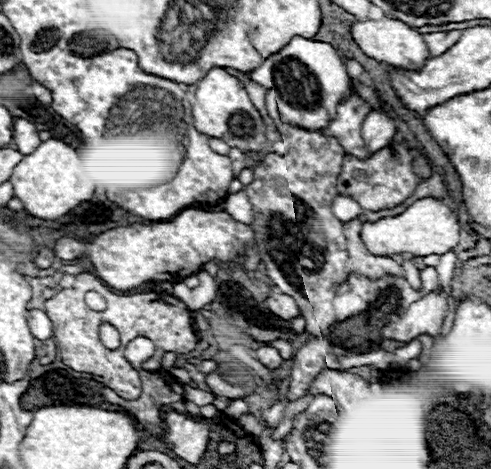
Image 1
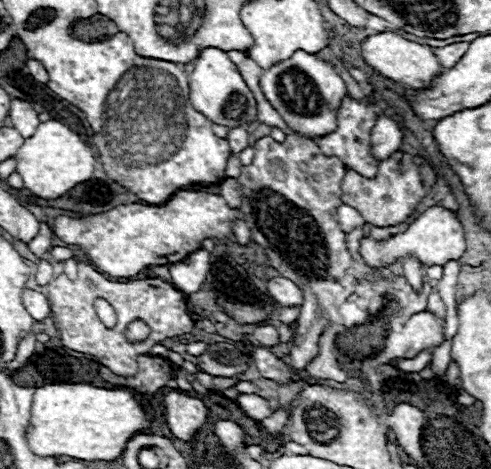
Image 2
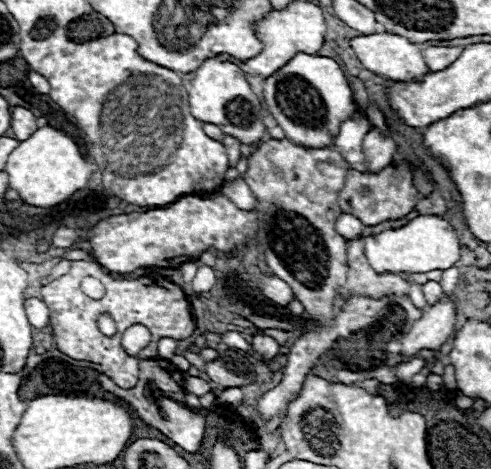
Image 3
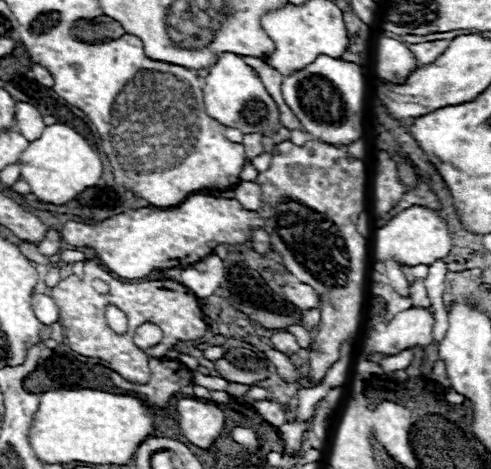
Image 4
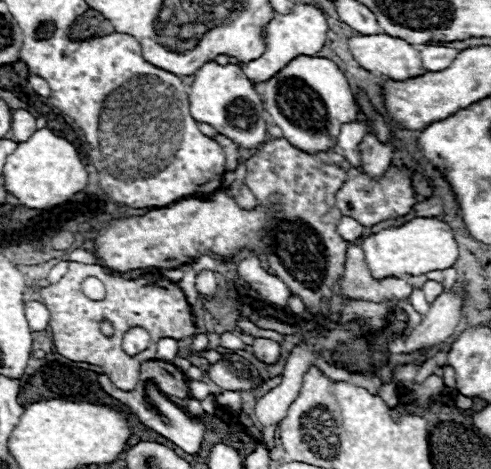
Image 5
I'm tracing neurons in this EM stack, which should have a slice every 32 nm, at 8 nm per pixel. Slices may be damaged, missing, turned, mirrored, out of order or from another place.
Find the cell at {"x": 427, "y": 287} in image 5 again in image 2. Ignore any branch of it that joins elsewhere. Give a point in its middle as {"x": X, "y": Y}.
{"x": 434, "y": 303}

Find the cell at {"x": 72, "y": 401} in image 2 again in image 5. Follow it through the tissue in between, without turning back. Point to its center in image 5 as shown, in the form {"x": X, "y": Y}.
{"x": 53, "y": 435}

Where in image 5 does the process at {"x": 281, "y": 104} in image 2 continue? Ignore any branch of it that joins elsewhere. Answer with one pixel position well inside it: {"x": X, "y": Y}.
{"x": 310, "y": 100}

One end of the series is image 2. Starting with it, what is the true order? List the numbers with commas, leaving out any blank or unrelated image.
2, 4, 1, 3, 5

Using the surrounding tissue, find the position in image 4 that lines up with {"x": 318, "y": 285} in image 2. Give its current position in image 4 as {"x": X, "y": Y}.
{"x": 338, "y": 289}

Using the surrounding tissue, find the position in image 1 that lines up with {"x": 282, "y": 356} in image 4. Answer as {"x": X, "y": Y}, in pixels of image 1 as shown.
{"x": 266, "y": 367}

